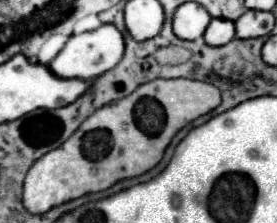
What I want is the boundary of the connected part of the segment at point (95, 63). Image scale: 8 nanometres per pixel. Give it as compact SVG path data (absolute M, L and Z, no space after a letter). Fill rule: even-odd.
M103 24L101 28L93 30L93 32L83 32L83 34L75 34L67 40L65 48L55 56L55 60L49 64L49 70L57 76L57 78L79 78L79 80L91 80L97 78L101 74L105 74L107 70L115 68L119 64L119 60L123 58L123 36L121 32L113 26L113 24Z

